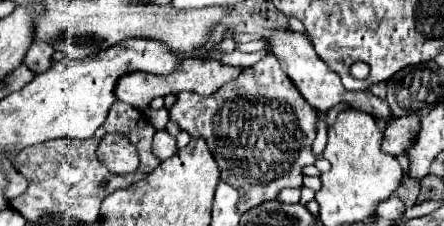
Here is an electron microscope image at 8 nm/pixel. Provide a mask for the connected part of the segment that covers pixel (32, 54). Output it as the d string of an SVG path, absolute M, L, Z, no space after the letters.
M41 42L41 44L33 44L25 58L23 58L23 64L33 70L33 74L41 74L45 70L51 68L51 56L53 56L53 46L49 46L47 42Z

